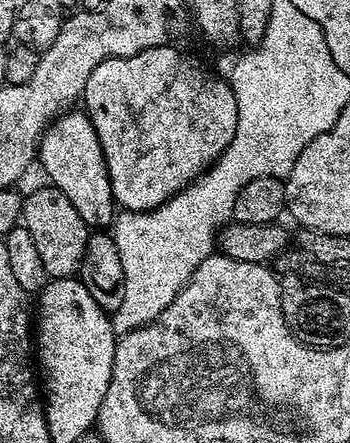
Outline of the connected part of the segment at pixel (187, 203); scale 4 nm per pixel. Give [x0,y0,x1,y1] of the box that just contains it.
[111,43,321,337]

